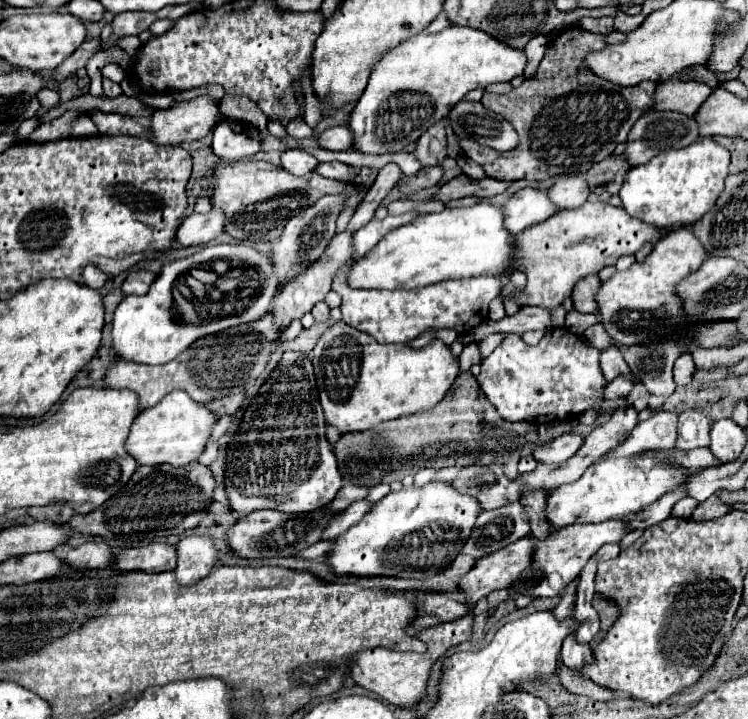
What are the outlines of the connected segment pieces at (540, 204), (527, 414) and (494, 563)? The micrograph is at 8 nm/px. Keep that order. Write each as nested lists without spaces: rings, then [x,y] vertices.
[[[528,187],[528,189],[516,191],[510,199],[506,199],[502,205],[502,211],[504,211],[506,229],[510,229],[510,233],[516,235],[534,223],[546,221],[558,209],[550,203],[546,191],[536,191]]]
[[[548,329],[544,339],[536,345],[530,347],[522,341],[520,335],[508,335],[494,351],[490,357],[486,357],[480,363],[480,373],[478,373],[478,385],[482,393],[492,401],[492,405],[498,409],[502,419],[506,421],[566,421],[572,419],[590,407],[602,403],[604,389],[606,389],[606,379],[600,371],[598,365],[598,349],[590,347],[580,335],[570,333],[568,329]]]
[[[522,537],[520,541],[476,561],[476,565],[458,581],[458,589],[464,591],[466,603],[476,605],[482,597],[496,589],[510,587],[512,581],[532,565],[534,537]]]

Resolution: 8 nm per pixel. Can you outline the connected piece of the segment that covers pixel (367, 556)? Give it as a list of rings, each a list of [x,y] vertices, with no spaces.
[[[428,483],[424,487],[390,491],[386,497],[376,501],[356,525],[334,539],[326,555],[326,563],[338,577],[384,575],[430,579],[456,559],[470,537],[478,515],[478,501],[474,501],[474,497],[460,495],[450,483]]]

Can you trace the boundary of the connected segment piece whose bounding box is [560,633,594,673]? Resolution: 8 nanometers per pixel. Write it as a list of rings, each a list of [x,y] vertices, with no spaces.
[[[570,633],[570,637],[566,637],[562,651],[560,651],[560,659],[564,661],[564,665],[568,669],[572,669],[574,673],[580,673],[580,667],[584,663],[592,663],[592,649],[588,645],[580,645],[574,637],[574,633]]]

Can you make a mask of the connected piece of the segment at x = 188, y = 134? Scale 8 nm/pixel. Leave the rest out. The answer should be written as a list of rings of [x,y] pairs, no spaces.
[[[210,95],[174,103],[168,109],[154,109],[154,143],[180,145],[208,135],[218,121],[218,101]]]

